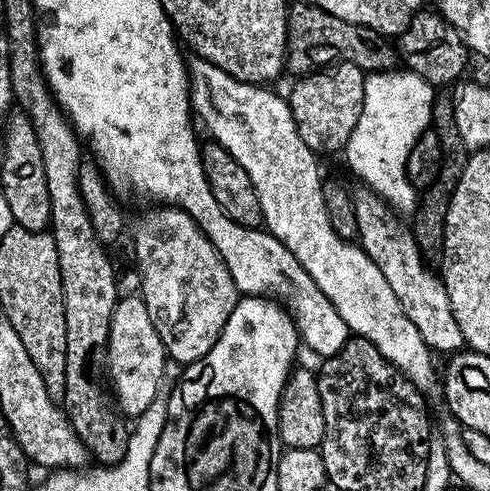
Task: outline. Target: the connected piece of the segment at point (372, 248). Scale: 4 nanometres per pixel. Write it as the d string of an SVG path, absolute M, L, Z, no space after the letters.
M364 192L354 198L360 247L381 269L399 299L403 311L419 329L430 349L437 353L458 352L464 346L464 342L461 329L452 315L442 278L425 269L427 263L420 253L419 246L416 245L415 236L404 227L404 224L402 227L399 222L394 221L395 215L390 206L372 192Z

